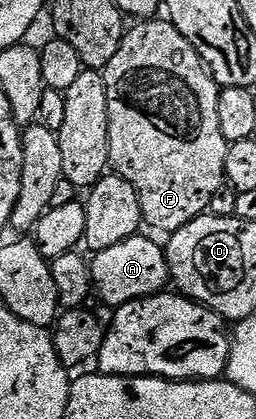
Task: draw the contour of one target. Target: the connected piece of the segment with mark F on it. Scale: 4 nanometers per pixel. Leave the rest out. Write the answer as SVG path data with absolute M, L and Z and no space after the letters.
M161 17L137 21L121 36L119 53L103 68L107 85L107 117L109 118L109 165L122 175L139 193L144 226L172 233L183 229L192 219L206 214L211 197L226 186L225 162L230 143L219 129L219 88L205 68L199 53Z

